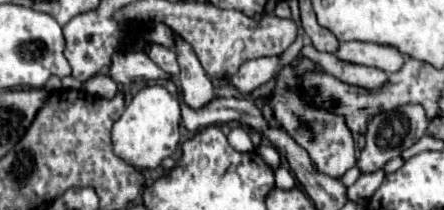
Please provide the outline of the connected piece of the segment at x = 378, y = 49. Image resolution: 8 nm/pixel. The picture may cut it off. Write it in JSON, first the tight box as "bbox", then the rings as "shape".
{"bbox":[337,42,405,74],"shape":[[[341,42],[337,58],[353,64],[375,66],[379,70],[385,70],[387,74],[397,72],[405,62],[405,56],[397,48],[373,42]]]}

